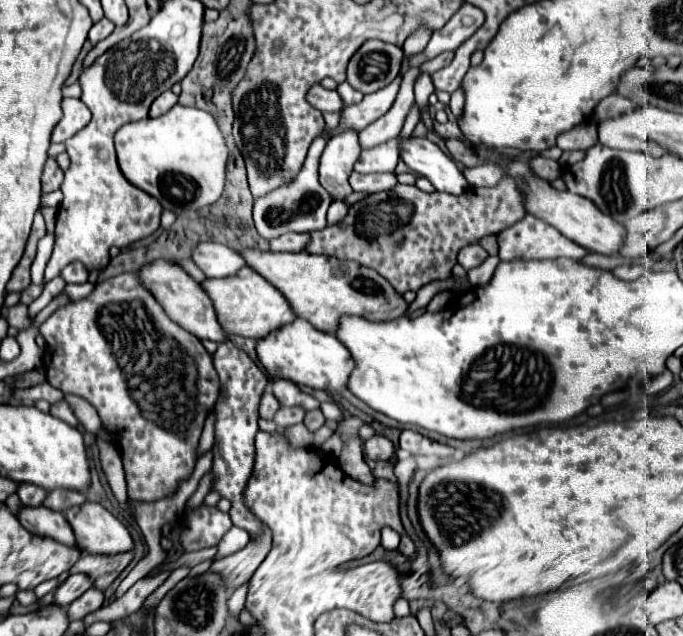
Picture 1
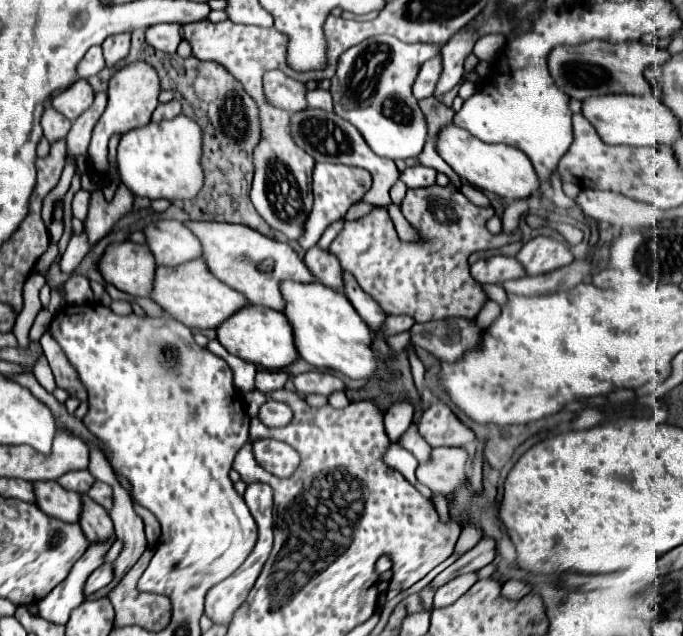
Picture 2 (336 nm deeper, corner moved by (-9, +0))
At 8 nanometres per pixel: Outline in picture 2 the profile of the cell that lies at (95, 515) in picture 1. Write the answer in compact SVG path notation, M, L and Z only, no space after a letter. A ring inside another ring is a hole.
M35 482L37 506L47 514L63 522L79 522L83 510L83 496L71 490L63 490L57 482Z

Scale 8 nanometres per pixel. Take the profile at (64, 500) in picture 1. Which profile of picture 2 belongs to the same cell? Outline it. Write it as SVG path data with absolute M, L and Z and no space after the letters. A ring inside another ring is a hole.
M95 482L87 492L87 496L97 504L101 504L105 510L111 510L111 486L107 486L105 482Z

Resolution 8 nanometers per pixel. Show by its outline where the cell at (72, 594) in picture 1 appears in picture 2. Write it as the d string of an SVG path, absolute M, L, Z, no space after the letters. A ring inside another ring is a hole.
M101 564L101 566L99 566L97 570L93 570L91 576L87 578L85 588L83 588L85 596L91 596L91 594L95 594L97 590L105 588L111 580L113 580L113 570L109 568L109 564ZM109 572L111 572L111 574L109 574Z

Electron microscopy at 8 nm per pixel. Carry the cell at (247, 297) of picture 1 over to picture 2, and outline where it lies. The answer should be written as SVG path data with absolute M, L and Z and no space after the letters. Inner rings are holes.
M195 260L195 262L189 262L187 266L173 266L173 268L157 266L155 294L151 294L151 298L175 320L183 322L189 328L201 328L201 330L217 328L241 308L251 306L245 294L241 294L239 290L233 290L231 286L215 278L203 260Z

